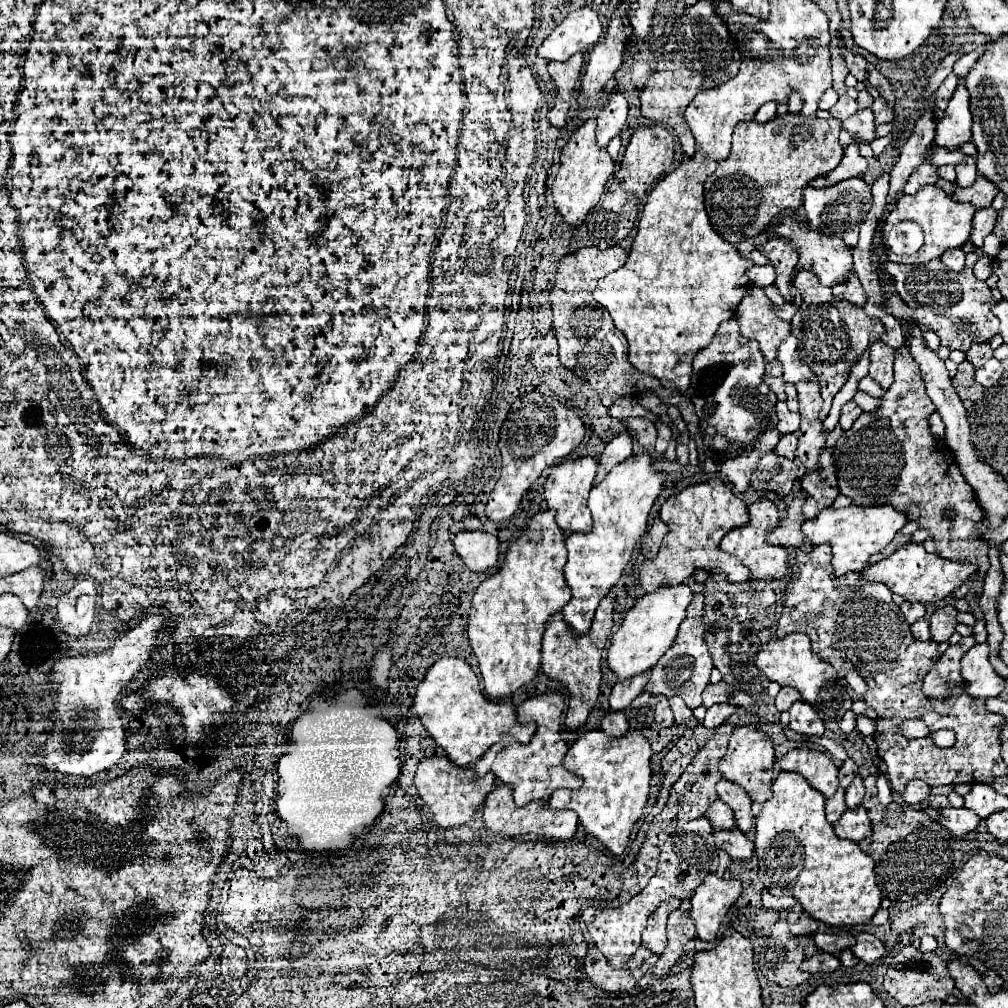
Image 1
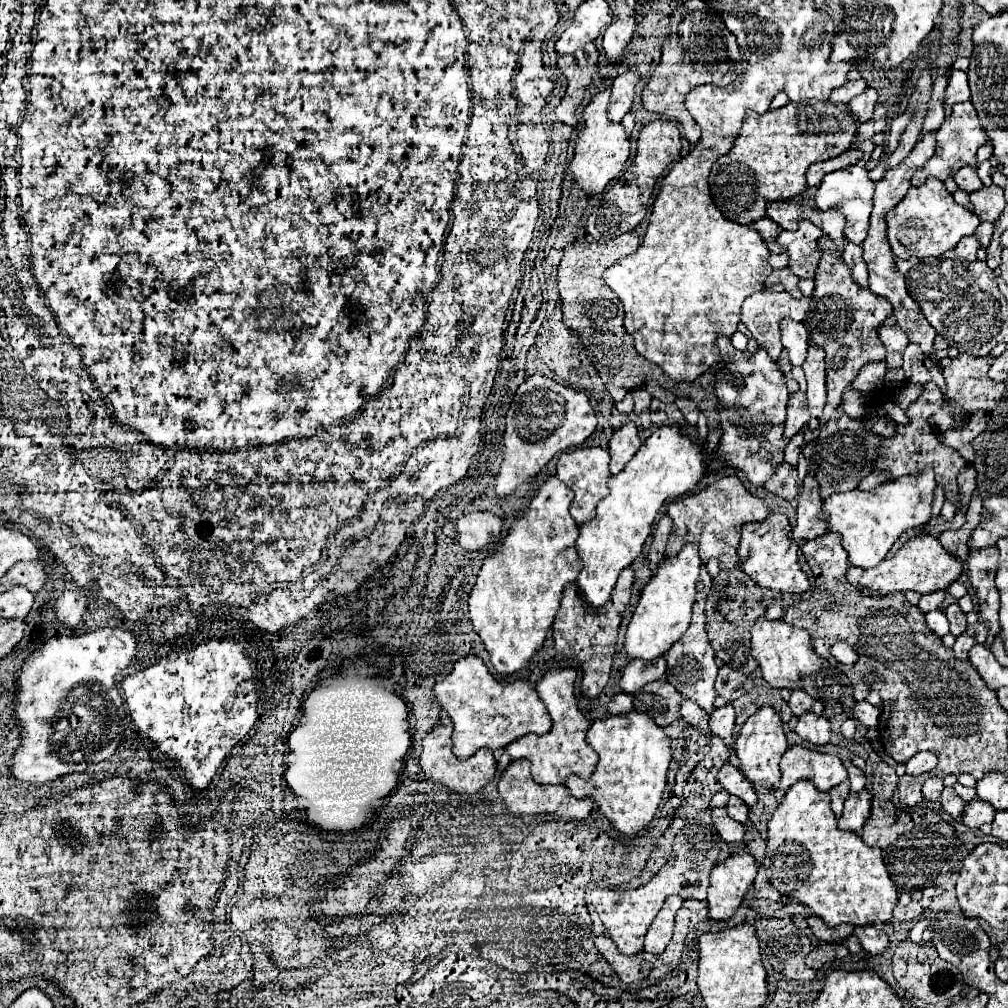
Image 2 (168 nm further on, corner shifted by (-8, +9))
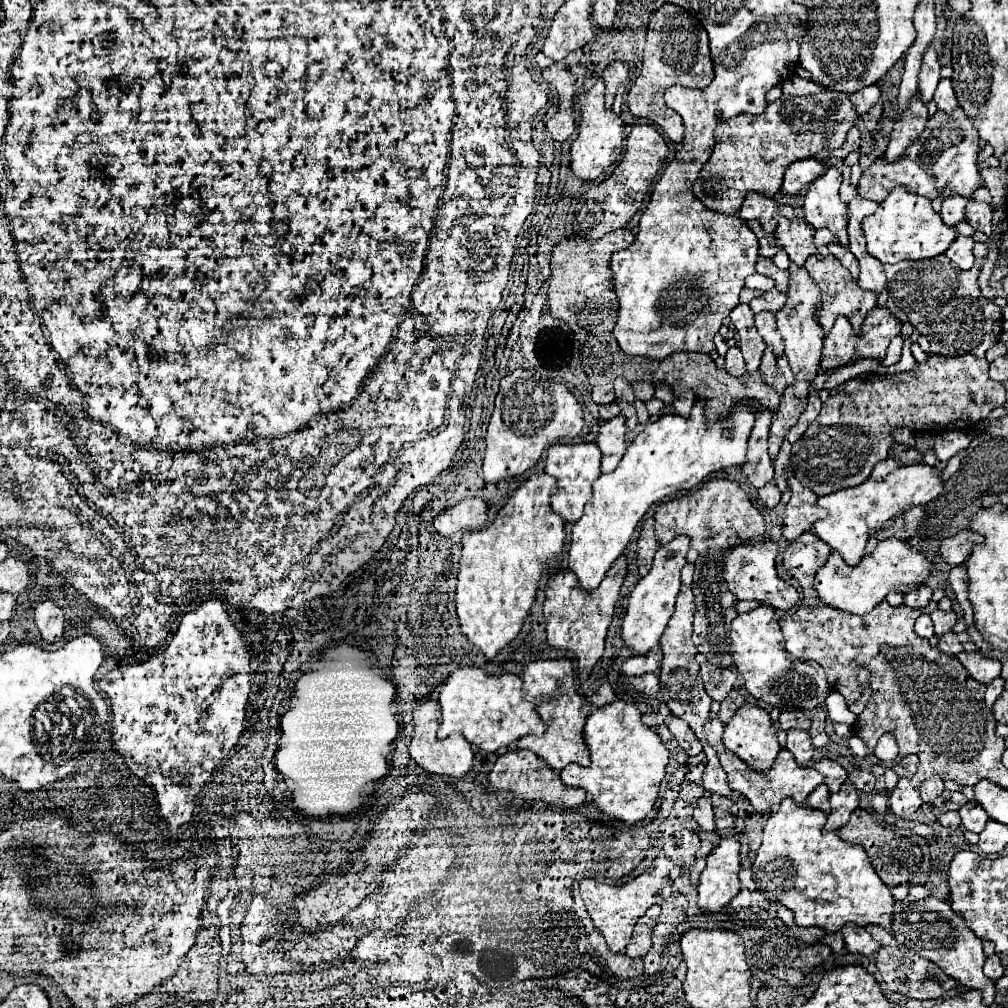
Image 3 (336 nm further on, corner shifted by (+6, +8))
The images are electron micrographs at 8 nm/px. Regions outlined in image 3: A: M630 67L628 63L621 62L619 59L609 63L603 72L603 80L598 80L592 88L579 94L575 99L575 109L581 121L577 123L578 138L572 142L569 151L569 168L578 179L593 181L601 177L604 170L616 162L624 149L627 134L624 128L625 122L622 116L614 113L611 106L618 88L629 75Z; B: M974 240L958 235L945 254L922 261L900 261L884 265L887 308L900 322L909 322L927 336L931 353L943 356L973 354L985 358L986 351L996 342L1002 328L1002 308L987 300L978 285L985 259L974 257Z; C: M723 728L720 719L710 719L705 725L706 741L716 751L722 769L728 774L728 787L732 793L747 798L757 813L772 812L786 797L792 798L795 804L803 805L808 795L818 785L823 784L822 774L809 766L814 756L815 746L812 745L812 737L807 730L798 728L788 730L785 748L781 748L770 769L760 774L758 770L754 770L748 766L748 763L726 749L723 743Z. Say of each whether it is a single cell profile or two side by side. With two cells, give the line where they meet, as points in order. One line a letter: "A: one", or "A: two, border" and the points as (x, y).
A: two, border (603, 80), (604, 103), (610, 107)
B: two, border (944, 255), (960, 269), (970, 269), (977, 259)
C: two, border (785, 748), (799, 765), (809, 766)

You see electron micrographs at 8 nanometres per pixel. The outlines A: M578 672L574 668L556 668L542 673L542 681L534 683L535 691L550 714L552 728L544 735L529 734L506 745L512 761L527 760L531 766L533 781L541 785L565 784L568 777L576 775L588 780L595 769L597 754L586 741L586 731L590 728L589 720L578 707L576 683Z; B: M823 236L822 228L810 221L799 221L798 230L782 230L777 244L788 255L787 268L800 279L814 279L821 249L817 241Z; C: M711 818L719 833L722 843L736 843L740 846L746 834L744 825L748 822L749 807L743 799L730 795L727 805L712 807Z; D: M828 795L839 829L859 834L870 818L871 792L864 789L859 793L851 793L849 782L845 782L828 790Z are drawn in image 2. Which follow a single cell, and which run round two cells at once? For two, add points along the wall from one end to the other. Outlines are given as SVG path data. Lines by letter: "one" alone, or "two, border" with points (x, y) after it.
A: one
B: one
C: two, border (725, 806), (726, 811), (735, 820), (744, 824)
D: two, border (851, 793), (843, 802), (841, 815), (837, 818)

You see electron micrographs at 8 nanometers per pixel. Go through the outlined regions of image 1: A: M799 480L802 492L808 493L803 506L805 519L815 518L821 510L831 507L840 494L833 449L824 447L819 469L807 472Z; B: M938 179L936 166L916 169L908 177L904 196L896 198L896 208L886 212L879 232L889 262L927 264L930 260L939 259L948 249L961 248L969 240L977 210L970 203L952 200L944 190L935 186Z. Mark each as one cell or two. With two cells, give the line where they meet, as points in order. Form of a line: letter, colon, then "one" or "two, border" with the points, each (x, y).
A: one
B: two, border (934, 185), (924, 184), (912, 194), (904, 193)

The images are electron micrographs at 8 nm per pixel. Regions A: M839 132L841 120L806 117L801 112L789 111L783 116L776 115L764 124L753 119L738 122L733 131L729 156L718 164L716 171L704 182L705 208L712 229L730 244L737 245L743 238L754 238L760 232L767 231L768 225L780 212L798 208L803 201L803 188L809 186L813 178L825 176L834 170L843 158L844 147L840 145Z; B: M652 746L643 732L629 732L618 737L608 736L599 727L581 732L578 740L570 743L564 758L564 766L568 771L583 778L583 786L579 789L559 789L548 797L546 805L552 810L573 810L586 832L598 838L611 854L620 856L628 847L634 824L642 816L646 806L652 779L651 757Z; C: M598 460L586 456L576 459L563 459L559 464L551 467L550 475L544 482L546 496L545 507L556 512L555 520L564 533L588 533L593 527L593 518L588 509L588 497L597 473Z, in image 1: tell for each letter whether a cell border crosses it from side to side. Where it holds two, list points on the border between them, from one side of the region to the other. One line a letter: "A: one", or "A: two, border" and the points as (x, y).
A: one
B: one
C: one

